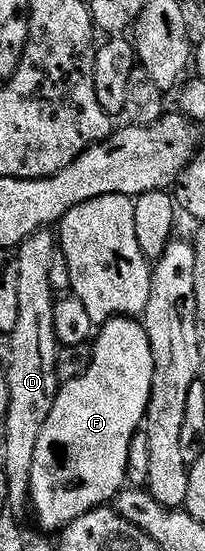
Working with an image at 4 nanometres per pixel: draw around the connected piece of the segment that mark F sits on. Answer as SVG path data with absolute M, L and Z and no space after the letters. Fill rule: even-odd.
M110 318L108 322L98 327L93 338L93 349L91 350L91 361L87 364L87 370L83 375L72 382L62 383L59 394L53 400L53 412L49 412L49 420L45 420L45 428L41 428L41 440L37 440L37 453L33 456L33 468L31 469L31 501L30 509L35 509L35 518L39 521L40 531L61 532L73 520L85 516L85 512L96 508L103 508L119 495L127 482L127 461L129 460L129 444L133 436L140 433L143 419L147 417L147 405L153 388L153 352L149 344L149 336L145 332L142 321L135 318Z

